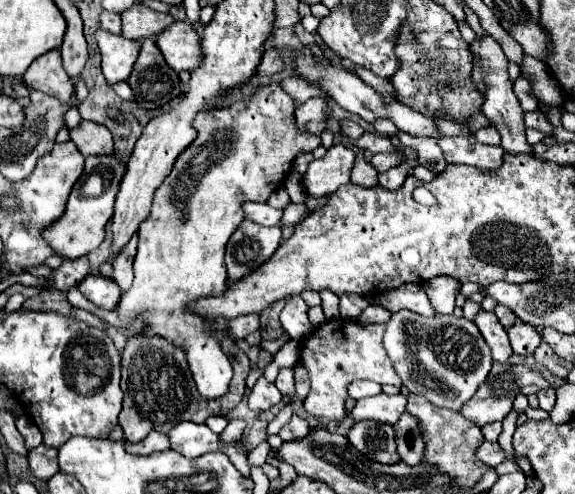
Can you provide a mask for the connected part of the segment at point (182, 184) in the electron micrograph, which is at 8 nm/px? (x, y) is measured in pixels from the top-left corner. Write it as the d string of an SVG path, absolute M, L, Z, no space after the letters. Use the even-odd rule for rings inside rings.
M268 85L268 87L262 87L250 101L242 101L242 103L234 103L230 107L220 107L220 109L212 109L212 111L204 111L200 113L200 117L196 117L196 131L198 131L198 137L196 141L176 159L176 165L172 169L172 173L164 179L164 183L156 189L154 193L154 201L152 201L152 213L150 217L144 221L144 225L140 227L138 235L140 235L140 243L138 243L138 255L134 259L134 283L128 291L122 293L120 297L120 303L118 303L118 317L124 325L130 325L134 319L140 319L144 323L142 331L138 335L146 337L146 335L158 335L158 337L164 337L166 341L174 343L176 347L182 347L186 357L188 357L188 367L190 367L190 373L194 377L194 383L196 383L196 389L200 393L202 399L218 399L218 397L224 397L228 393L228 387L230 387L230 381L234 377L234 371L232 371L232 365L230 365L230 359L224 355L222 347L220 347L220 341L218 341L218 329L214 329L214 319L212 317L204 317L204 315L198 315L194 313L188 305L198 301L200 297L222 297L224 291L226 291L226 265L224 265L224 247L230 239L230 235L236 231L236 227L240 225L240 221L244 219L240 209L242 209L242 203L244 201L260 201L260 203L266 203L268 195L272 191L278 189L280 181L284 181L288 177L288 173L292 171L292 161L294 157L300 153L300 151L314 151L318 145L320 145L320 137L318 135L308 135L308 133L300 133L294 125L294 103L292 99L282 91L280 85Z

